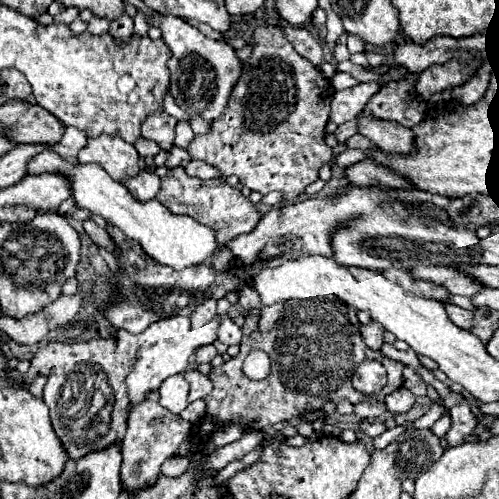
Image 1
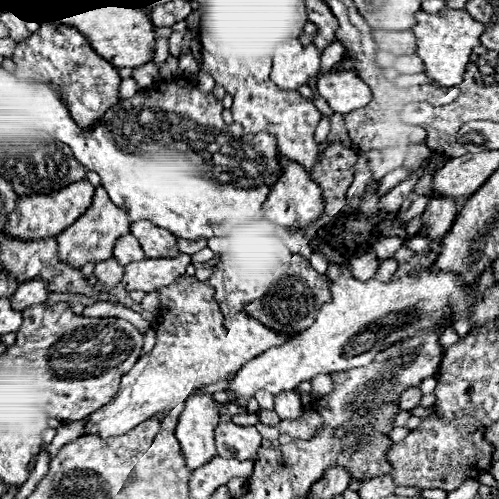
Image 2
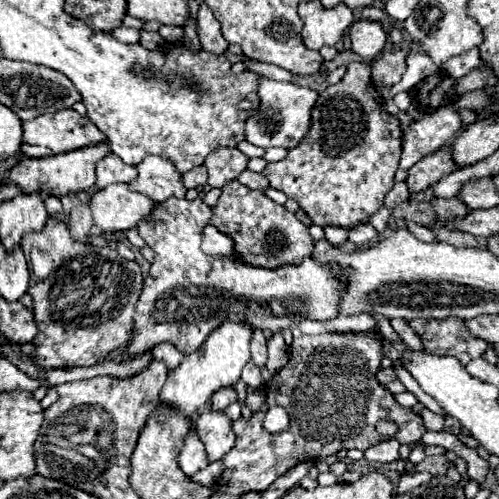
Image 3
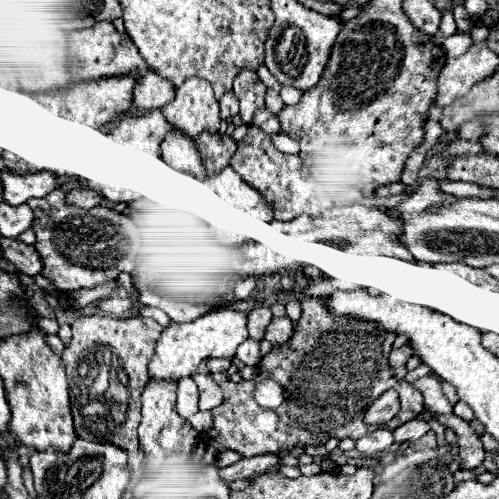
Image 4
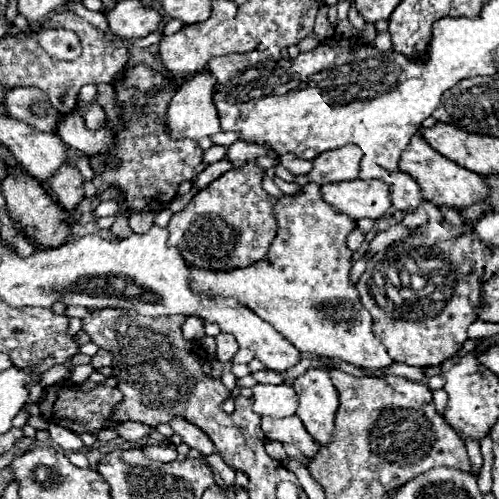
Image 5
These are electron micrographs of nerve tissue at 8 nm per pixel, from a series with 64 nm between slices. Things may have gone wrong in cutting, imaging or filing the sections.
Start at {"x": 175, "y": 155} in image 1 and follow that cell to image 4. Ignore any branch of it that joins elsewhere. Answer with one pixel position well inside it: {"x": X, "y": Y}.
{"x": 267, "y": 121}

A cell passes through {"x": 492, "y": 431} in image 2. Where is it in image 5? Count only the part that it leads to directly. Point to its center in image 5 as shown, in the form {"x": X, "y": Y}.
{"x": 35, "y": 391}

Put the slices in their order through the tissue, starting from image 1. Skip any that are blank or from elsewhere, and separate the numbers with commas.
1, 4, 3, 5, 2

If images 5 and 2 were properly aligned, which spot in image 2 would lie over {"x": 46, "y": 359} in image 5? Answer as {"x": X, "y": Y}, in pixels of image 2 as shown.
{"x": 474, "y": 396}

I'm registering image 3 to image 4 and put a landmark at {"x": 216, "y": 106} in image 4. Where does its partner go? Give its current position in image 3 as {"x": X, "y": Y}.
{"x": 184, "y": 177}

